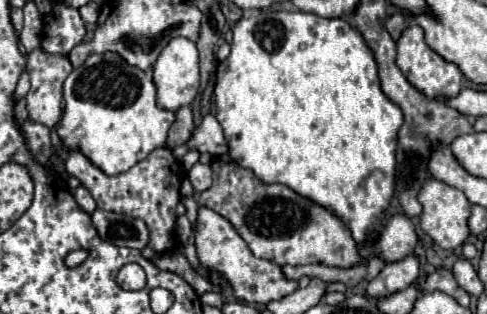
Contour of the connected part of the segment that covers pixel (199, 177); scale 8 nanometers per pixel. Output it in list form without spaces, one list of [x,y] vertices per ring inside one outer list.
[[[197,162],[197,164],[189,170],[189,180],[191,180],[195,192],[207,190],[207,188],[211,186],[211,182],[213,182],[213,180],[211,180],[211,168],[209,168],[207,164]]]

